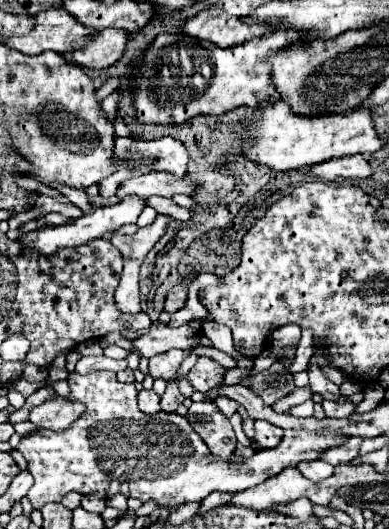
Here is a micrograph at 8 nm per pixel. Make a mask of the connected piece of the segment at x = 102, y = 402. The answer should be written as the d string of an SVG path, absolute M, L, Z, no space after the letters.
M99 370L91 374L69 374L69 386L71 394L69 400L85 402L87 412L65 432L53 432L53 430L35 430L19 442L17 450L25 456L29 462L29 472L35 478L33 488L29 490L27 498L33 506L33 510L41 510L49 502L61 502L61 498L69 492L79 494L95 494L97 498L109 500L115 494L125 494L139 498L141 502L155 500L163 508L177 508L183 502L201 502L207 498L213 490L231 492L237 494L241 490L249 490L253 486L259 486L261 482L269 480L271 476L277 476L281 470L289 466L297 466L301 460L317 460L321 454L329 448L343 446L349 438L343 432L307 432L307 430L287 430L281 444L275 448L259 448L251 458L237 460L231 458L229 462L223 462L219 458L213 458L209 454L209 448L201 440L201 436L193 430L187 418L179 414L167 414L157 412L155 416L143 414L137 408L137 390L135 384L121 384L115 378L115 372Z

